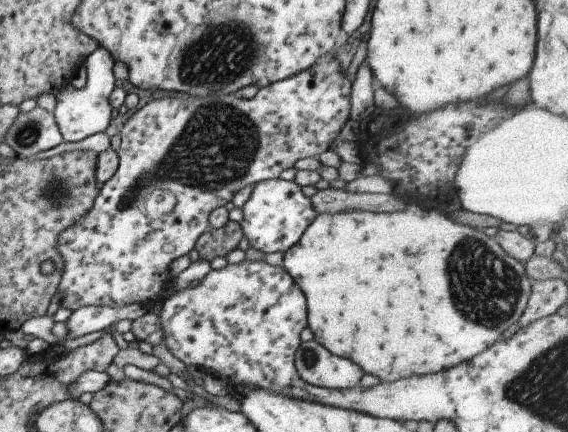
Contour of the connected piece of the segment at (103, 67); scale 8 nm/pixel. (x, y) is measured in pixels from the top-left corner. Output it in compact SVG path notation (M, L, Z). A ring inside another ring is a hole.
M98 46L85 59L85 84L83 88L75 88L70 84L69 88L62 87L56 93L53 118L59 129L59 134L65 142L79 142L91 134L103 132L111 120L111 106L109 106L109 94L114 89L113 60L105 48Z

